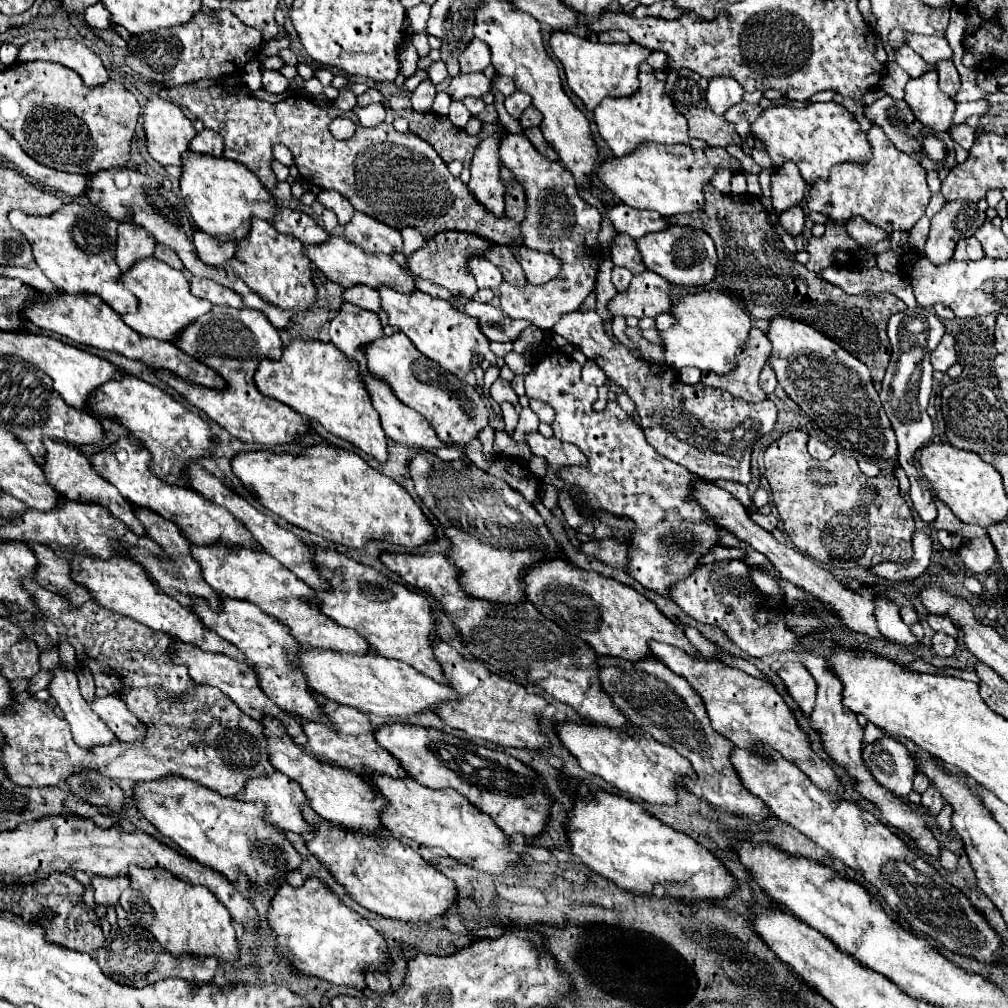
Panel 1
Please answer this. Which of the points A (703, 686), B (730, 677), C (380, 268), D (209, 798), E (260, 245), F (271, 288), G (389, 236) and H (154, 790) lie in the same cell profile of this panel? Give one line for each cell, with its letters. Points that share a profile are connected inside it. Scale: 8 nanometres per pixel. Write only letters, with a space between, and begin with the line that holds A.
A B
C
D H
E F
G

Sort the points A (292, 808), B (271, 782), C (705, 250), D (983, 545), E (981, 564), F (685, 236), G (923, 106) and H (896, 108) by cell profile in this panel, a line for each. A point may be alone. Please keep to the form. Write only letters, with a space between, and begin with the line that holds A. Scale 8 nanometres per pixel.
A B
C F
D E
G
H

